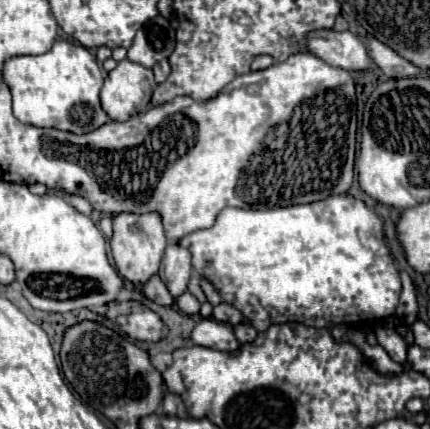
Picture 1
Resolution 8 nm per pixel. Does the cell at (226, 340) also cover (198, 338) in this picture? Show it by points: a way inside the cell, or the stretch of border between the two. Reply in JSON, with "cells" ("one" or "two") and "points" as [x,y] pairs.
{"cells":"one","points":[[213,335]]}

